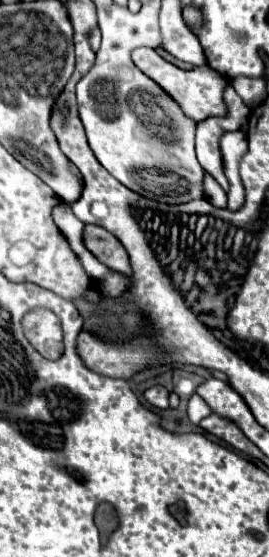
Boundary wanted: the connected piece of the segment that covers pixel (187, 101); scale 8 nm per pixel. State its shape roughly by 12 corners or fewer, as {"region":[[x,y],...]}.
{"region":[[151,47],[131,59],[201,123],[225,116],[227,79],[201,65],[183,71]]}

